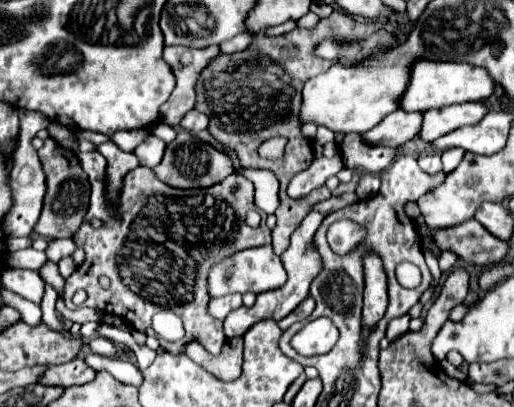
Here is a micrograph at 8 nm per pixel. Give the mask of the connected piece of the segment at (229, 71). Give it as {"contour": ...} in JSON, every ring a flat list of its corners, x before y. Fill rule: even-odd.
{"contour":[[294,30,282,36,256,38,246,50,236,54,218,54,202,70,196,84,194,108,210,118,208,132,224,148,232,150,246,168,268,168,280,180,280,206,276,210,276,228,272,230,272,248,278,256,288,248,290,234,302,222,302,200,292,200,286,194,288,182,298,172,306,170,314,158,312,144,300,134,300,92,308,78,326,72,332,62,312,54,316,42,306,42,306,30],[272,136,286,136,286,154,282,160,262,160,256,154,258,144]]}

